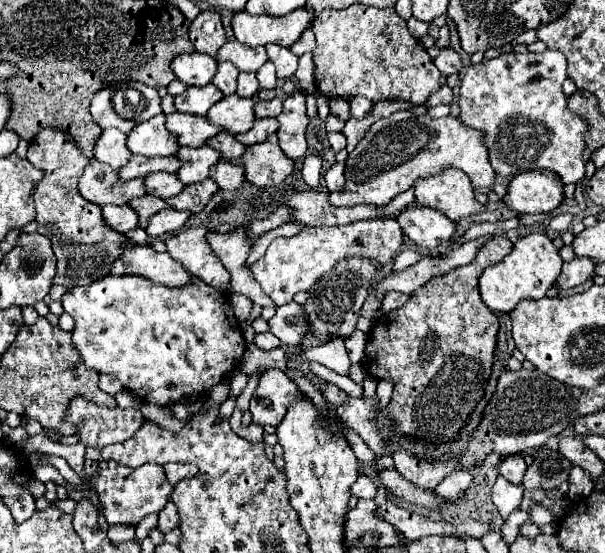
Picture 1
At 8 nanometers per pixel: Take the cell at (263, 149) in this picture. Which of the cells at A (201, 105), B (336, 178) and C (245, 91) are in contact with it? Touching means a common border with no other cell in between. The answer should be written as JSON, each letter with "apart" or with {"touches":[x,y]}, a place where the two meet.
{"A":"apart","B":"apart","C":"apart"}

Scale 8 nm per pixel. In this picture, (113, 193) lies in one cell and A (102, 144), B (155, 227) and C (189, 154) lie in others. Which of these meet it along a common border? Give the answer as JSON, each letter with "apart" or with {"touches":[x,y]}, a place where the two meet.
{"A":{"touches":[105,163]},"B":"apart","C":"apart"}

